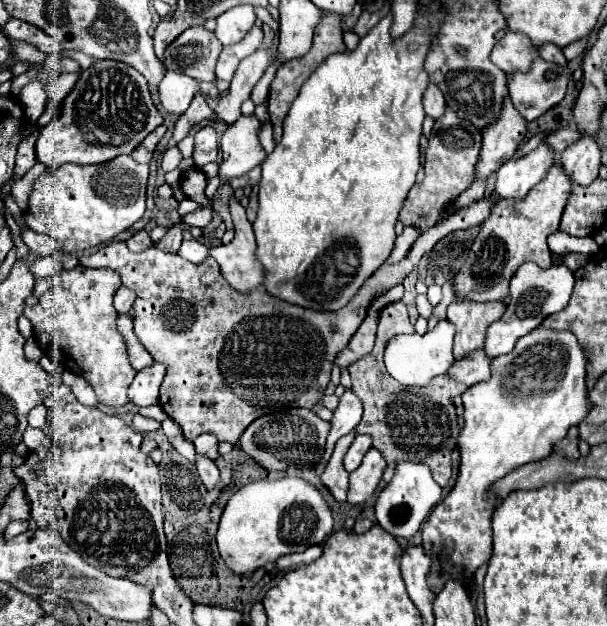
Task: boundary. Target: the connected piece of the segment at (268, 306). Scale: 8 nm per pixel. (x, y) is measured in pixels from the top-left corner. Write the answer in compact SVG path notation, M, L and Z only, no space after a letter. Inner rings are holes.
M496 194L484 196L478 202L462 208L438 224L422 232L412 244L406 258L398 264L384 264L376 274L360 288L360 292L352 298L352 302L344 310L336 312L314 312L294 304L288 304L280 298L272 298L264 294L264 290L252 290L252 294L240 294L232 290L224 276L220 274L220 266L214 258L206 258L200 264L192 264L178 254L168 254L154 246L144 252L130 252L126 242L112 242L100 248L94 254L80 256L80 264L88 268L112 268L120 274L122 284L136 292L134 302L134 332L144 344L144 348L152 354L152 358L166 366L166 376L160 386L160 406L162 410L182 428L184 438L194 440L202 432L212 432L220 442L236 444L242 432L260 416L272 414L282 408L312 408L322 400L324 388L330 382L330 370L334 366L334 358L352 334L358 330L372 298L388 292L392 286L402 284L404 278L418 266L420 258L434 248L434 244L454 230L464 230L476 224L482 224L492 206L498 202Z

